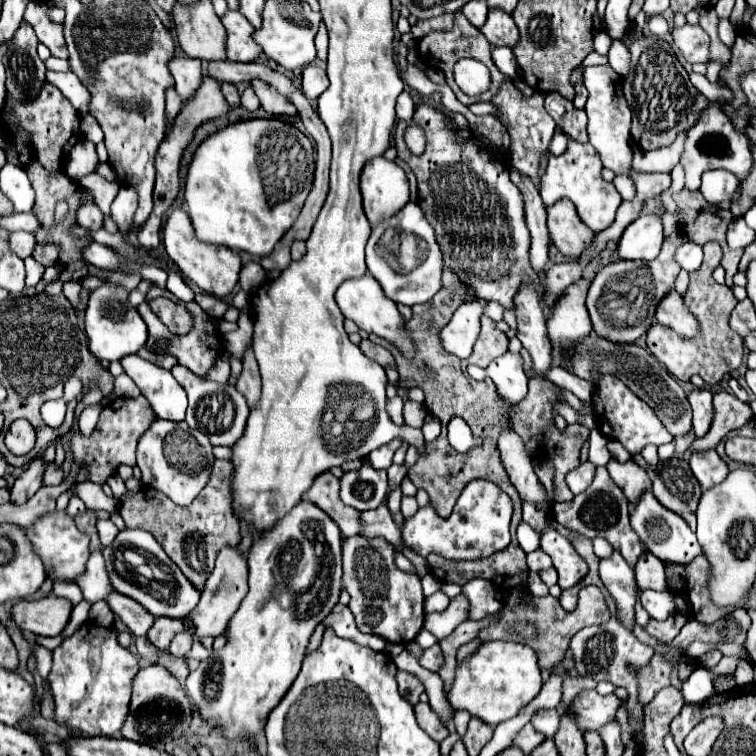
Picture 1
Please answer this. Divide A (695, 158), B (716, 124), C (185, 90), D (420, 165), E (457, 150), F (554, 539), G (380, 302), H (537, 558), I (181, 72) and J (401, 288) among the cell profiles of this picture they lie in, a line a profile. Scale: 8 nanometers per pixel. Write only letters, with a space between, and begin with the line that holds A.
A B
C I
D E
F
G
H
J

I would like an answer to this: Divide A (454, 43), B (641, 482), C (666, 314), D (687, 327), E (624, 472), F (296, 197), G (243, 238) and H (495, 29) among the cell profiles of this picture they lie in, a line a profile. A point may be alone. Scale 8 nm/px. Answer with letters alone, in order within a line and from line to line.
A
B E
C D
F G
H

